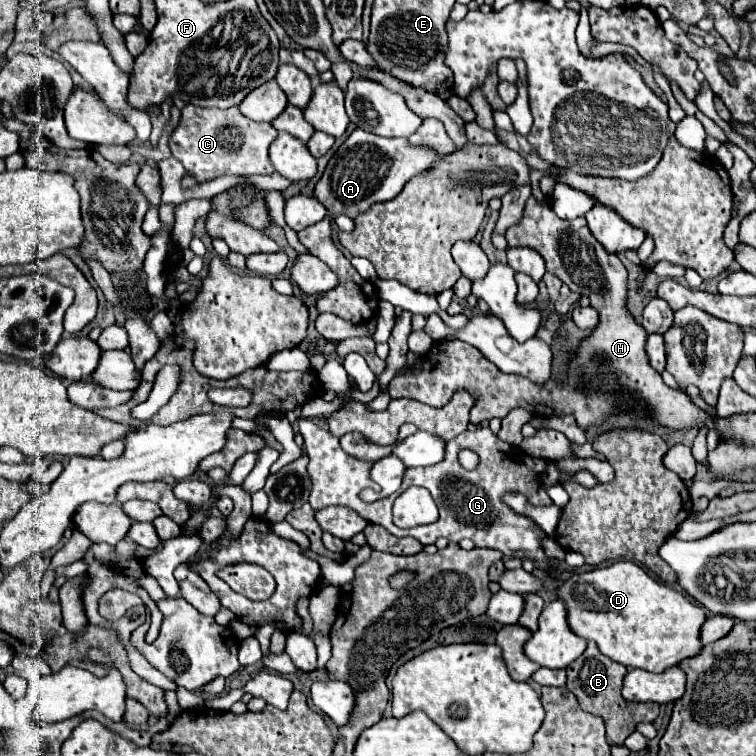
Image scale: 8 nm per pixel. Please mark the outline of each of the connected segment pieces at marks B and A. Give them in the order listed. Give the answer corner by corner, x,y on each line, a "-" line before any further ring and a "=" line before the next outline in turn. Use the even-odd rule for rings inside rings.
589,642
587,650
575,662
571,662
571,666
567,666
567,690
577,696
577,702
585,712
603,718
611,744
623,744
625,738
635,732
635,726
639,722
653,722
659,716
659,704
637,704
621,698
625,674
627,668
603,656
595,642
=
357,128
329,160
315,186
315,198
327,208
329,220
337,214
357,218
371,204
393,200
405,182
409,182
415,174
429,170
437,158
439,154
435,154
431,146
411,146
407,138
383,138

